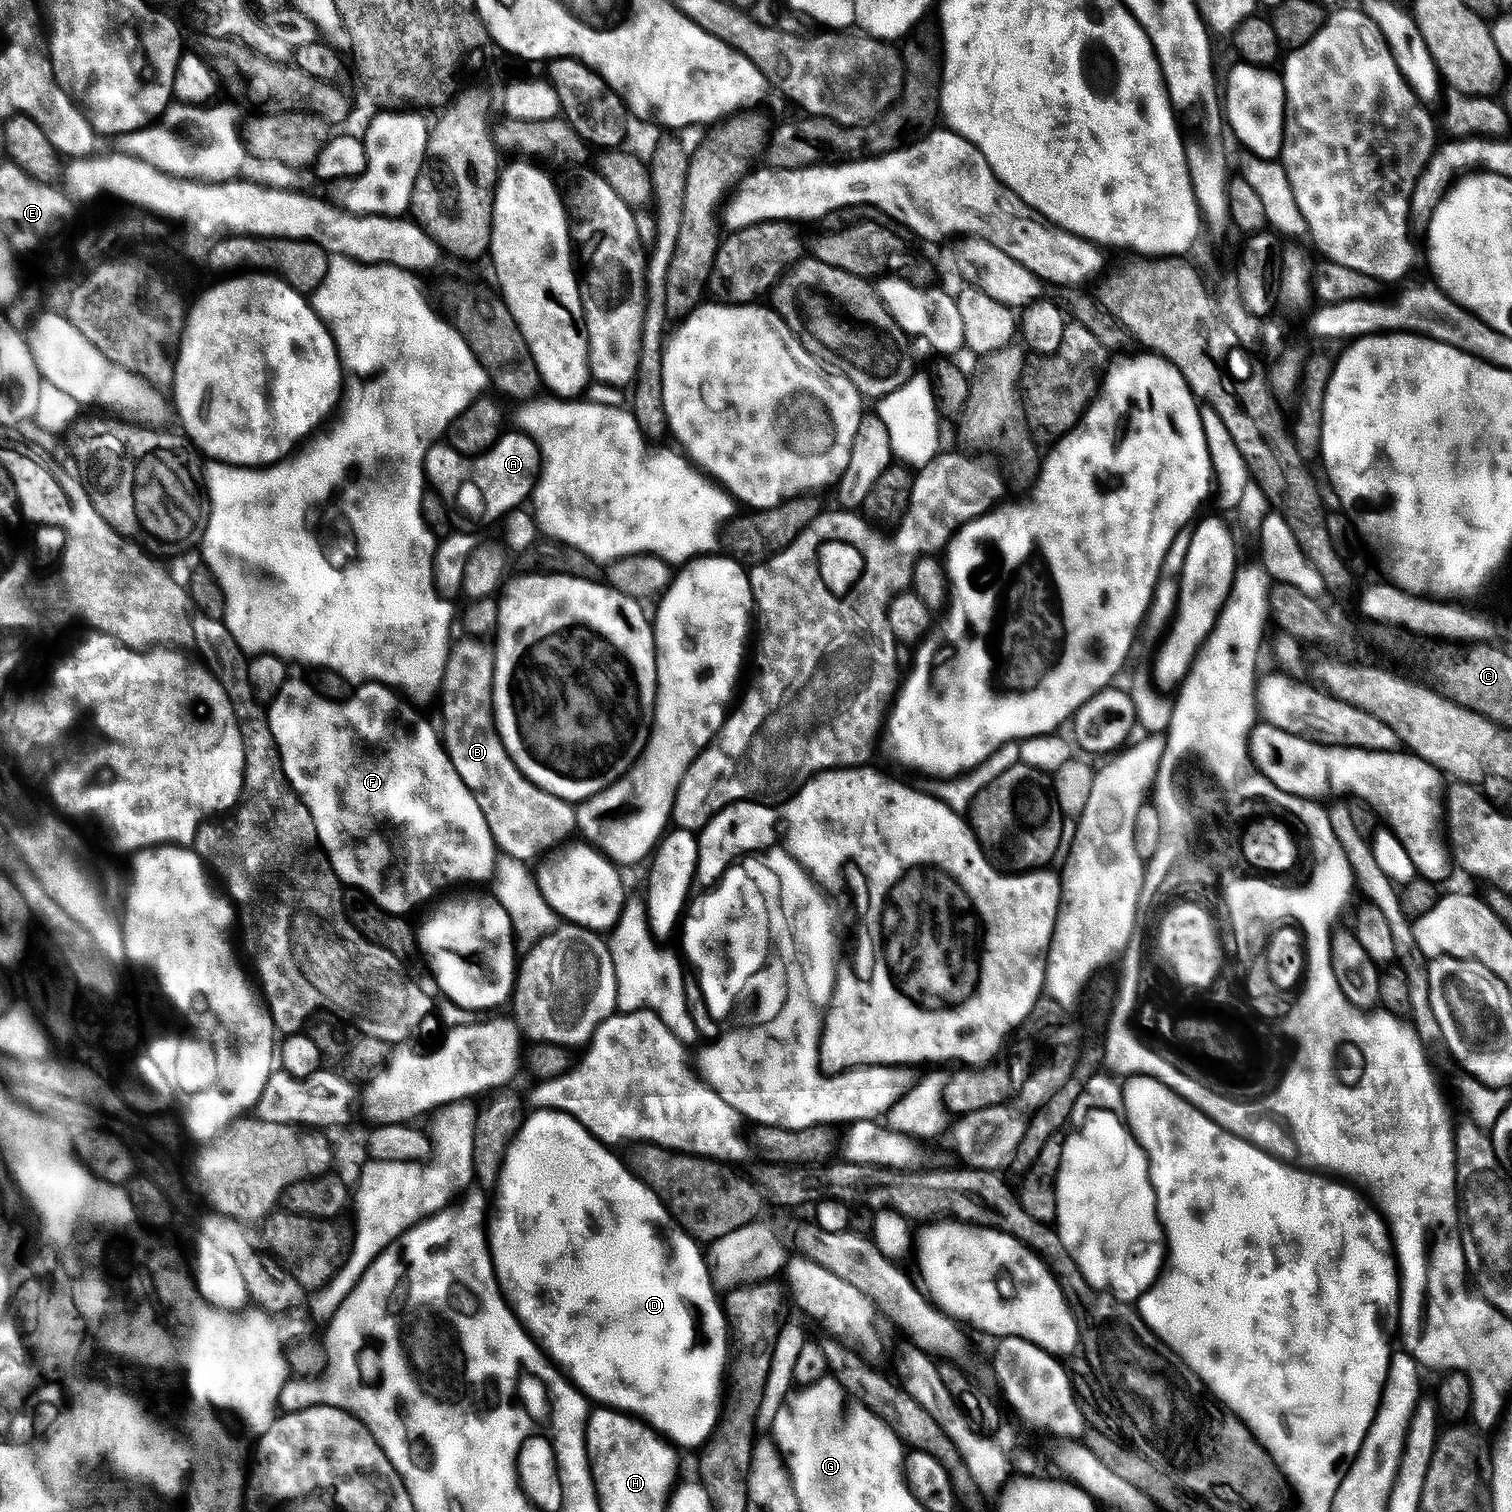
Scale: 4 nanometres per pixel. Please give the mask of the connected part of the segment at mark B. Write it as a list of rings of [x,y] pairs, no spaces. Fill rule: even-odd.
[[[471,638],[457,643],[448,655],[448,665],[444,675],[442,701],[444,700],[444,732],[442,728],[442,743],[448,752],[458,778],[476,795],[478,806],[490,826],[490,834],[496,841],[497,849],[505,856],[525,862],[536,862],[545,854],[561,847],[569,839],[573,831],[577,831],[576,808],[569,801],[558,798],[536,784],[531,784],[518,770],[508,753],[505,737],[492,736],[493,728],[498,724],[488,724],[488,684],[494,686],[495,655],[487,643]]]

